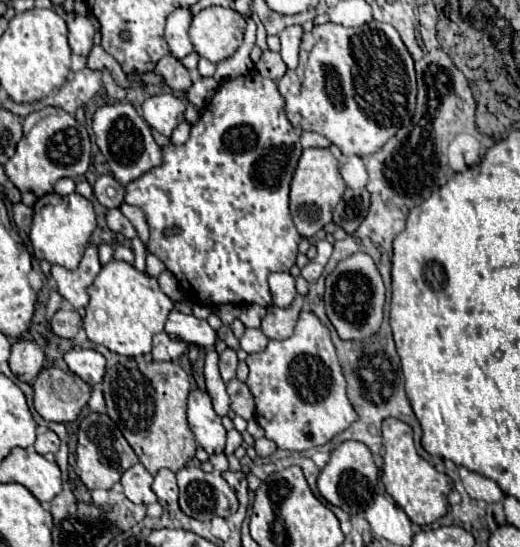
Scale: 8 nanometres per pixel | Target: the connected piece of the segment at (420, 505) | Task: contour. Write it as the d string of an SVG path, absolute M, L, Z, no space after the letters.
M386 419L382 423L384 433L384 469L382 469L382 483L386 493L396 501L396 505L410 517L416 525L430 525L436 519L444 517L448 511L448 495L454 487L454 481L446 473L438 473L434 465L422 459L414 447L414 433L412 427L398 419Z

